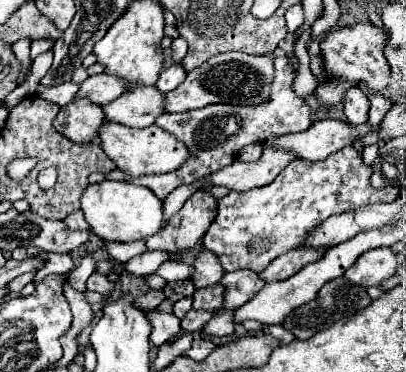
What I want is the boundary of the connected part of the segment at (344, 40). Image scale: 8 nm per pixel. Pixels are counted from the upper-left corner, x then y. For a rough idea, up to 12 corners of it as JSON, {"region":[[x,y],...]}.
{"region":[[353,24],[321,40],[329,80],[383,92],[387,34]]}

